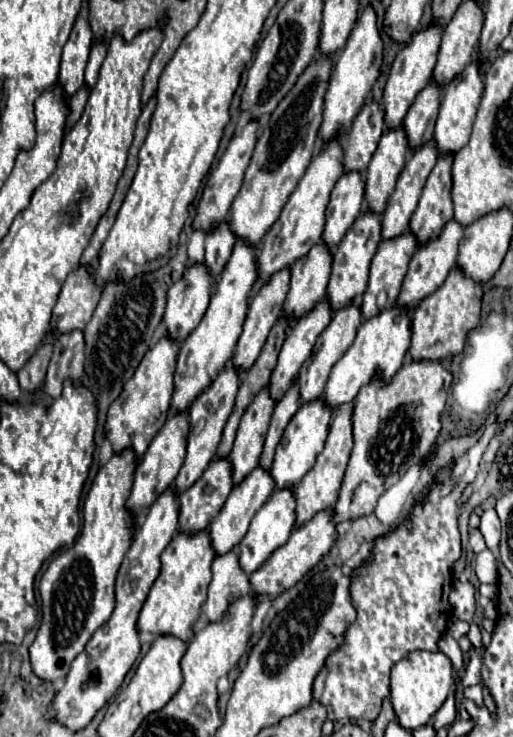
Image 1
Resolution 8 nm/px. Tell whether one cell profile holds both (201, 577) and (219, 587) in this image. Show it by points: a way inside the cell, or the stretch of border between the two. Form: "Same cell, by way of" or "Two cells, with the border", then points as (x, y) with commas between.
Two cells, with the border (198, 626), (197, 619), (199, 618), (200, 608), (207, 598), (208, 586), (212, 582), (212, 564), (217, 555)

